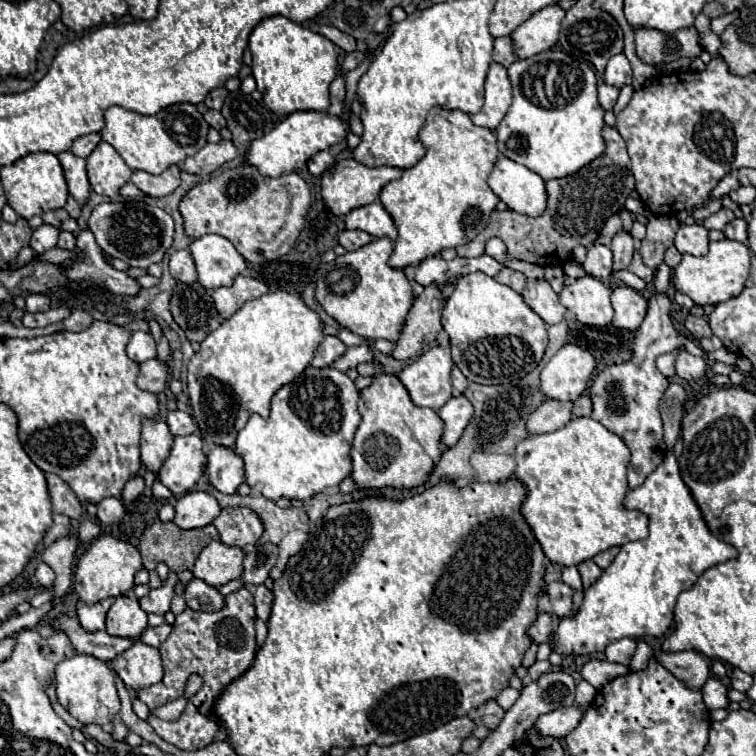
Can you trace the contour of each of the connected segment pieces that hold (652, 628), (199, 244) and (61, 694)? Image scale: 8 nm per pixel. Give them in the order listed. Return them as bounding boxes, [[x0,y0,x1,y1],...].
[[548,452,736,656],[190,234,246,288],[56,654,120,724]]

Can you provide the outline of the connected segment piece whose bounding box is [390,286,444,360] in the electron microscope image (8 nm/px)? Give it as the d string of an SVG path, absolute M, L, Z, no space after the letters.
M428 286L428 290L424 290L412 304L402 334L390 356L396 360L408 360L418 356L424 350L424 346L434 342L438 332L442 330L442 308L442 294Z

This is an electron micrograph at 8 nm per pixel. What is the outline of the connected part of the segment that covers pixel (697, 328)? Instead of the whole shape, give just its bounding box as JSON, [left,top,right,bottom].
[686,318,712,340]

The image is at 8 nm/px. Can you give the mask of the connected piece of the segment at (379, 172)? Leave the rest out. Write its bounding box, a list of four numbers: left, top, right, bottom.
[322,156,402,216]

